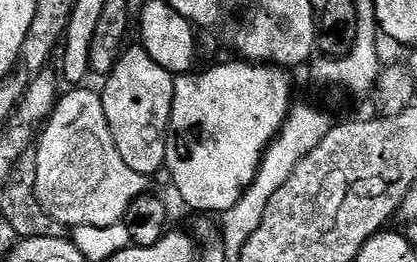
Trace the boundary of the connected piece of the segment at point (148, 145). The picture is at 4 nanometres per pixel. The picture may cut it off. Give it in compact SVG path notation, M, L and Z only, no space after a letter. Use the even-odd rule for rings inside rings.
M126 48L119 63L109 74L104 82L106 85L101 93L101 102L115 147L119 147L119 155L123 155L123 163L127 163L131 171L154 175L166 168L165 140L173 110L175 77L159 67L159 63L155 63L155 59L151 59L144 48L136 48Z

